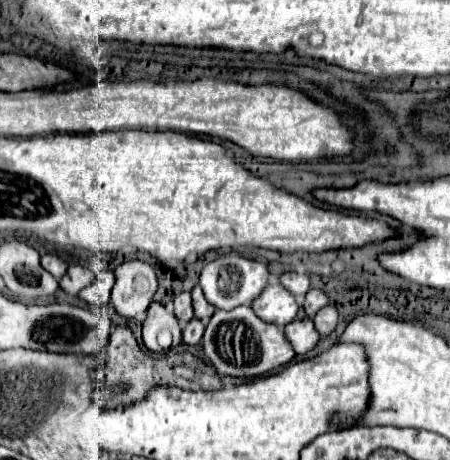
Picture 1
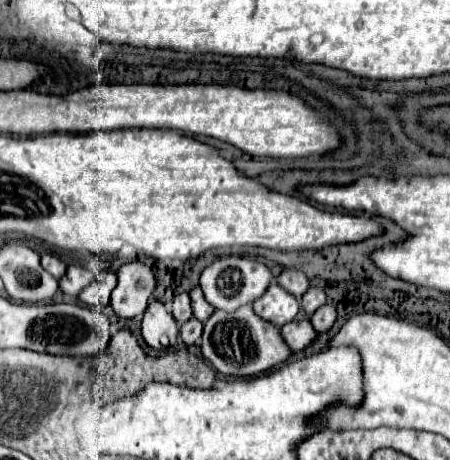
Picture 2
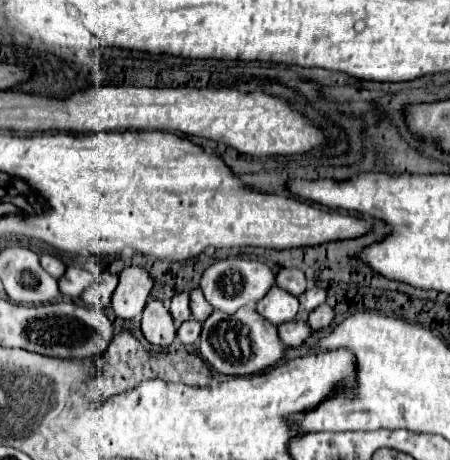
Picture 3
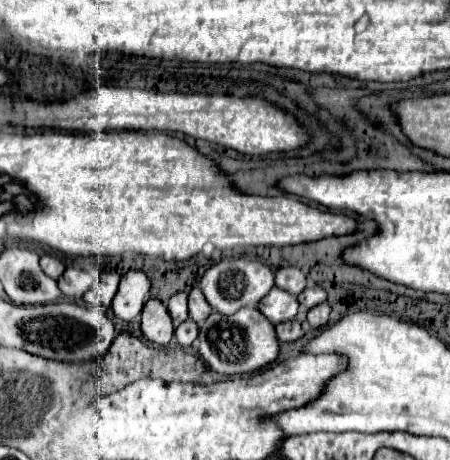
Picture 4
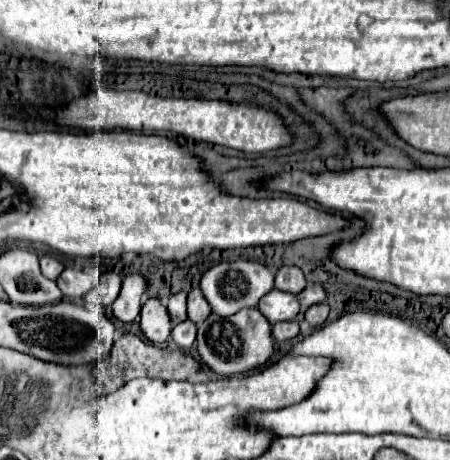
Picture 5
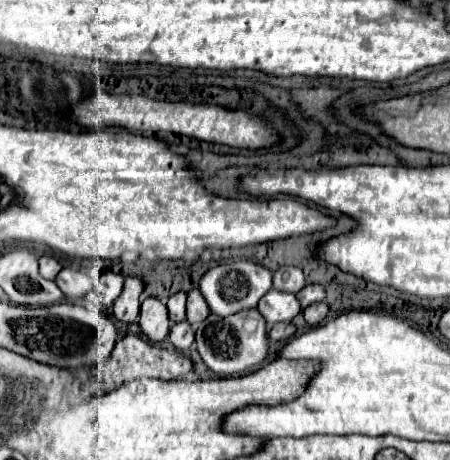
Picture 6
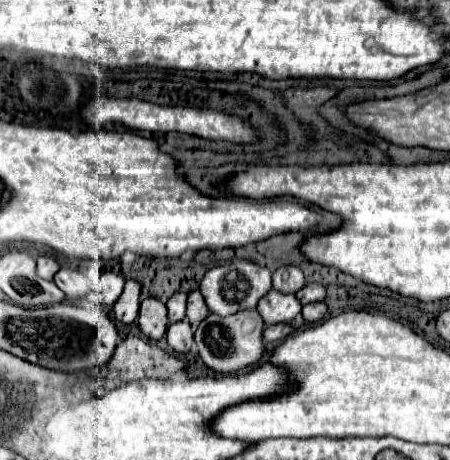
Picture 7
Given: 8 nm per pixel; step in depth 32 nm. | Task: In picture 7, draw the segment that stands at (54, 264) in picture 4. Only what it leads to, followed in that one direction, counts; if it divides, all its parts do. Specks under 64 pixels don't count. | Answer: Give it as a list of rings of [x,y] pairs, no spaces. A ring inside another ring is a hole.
[[[40,256],[38,258],[38,276],[44,280],[52,280],[54,274],[60,270],[60,264],[50,258],[50,256]]]

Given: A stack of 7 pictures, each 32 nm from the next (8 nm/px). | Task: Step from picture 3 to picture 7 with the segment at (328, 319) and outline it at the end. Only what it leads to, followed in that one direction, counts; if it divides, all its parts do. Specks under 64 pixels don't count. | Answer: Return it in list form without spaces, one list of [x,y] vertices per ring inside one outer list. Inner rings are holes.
[[[314,302],[314,304],[308,304],[302,308],[302,316],[308,324],[314,324],[314,322],[320,322],[324,316],[326,316],[328,308],[324,302]]]

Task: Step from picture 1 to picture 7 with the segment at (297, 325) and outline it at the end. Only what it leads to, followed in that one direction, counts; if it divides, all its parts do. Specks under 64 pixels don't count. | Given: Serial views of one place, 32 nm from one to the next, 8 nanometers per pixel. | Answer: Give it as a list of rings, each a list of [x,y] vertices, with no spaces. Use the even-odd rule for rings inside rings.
[[[274,324],[270,328],[264,330],[264,340],[266,342],[274,342],[274,340],[282,340],[286,338],[288,334],[292,334],[294,328],[290,328],[290,324]]]

